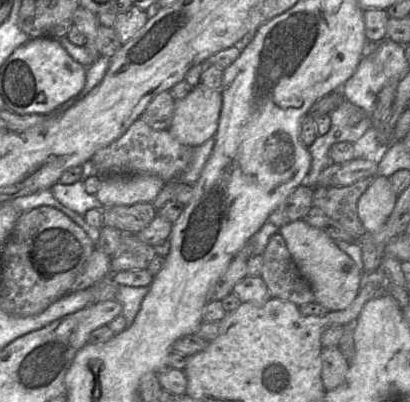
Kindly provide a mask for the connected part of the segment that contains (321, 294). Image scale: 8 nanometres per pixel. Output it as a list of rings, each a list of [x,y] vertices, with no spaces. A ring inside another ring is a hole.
[[[298,219],[281,226],[278,232],[285,240],[287,249],[302,276],[309,282],[314,302],[328,311],[347,308],[355,299],[359,289],[362,272],[355,262],[323,230],[313,227],[303,219]]]

